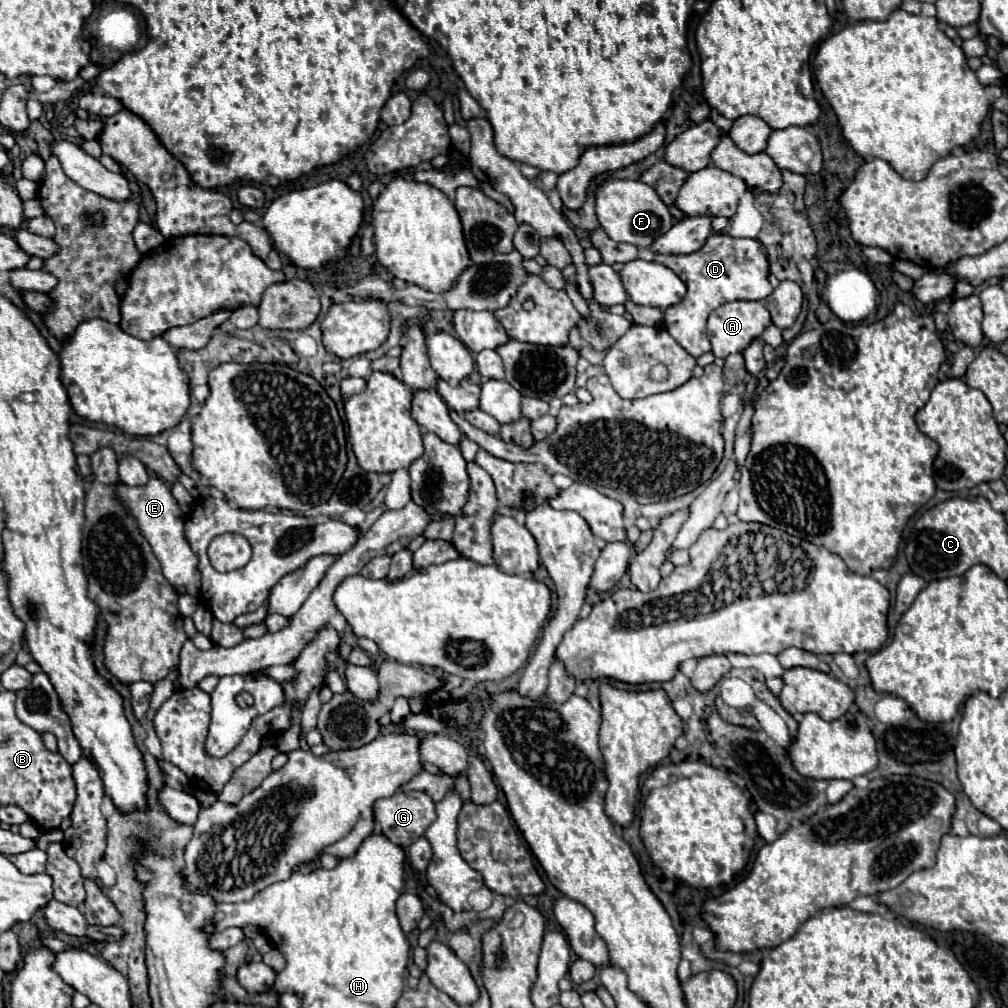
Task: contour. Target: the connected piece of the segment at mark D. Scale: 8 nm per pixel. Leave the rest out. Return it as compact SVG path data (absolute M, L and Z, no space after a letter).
M728 234L710 236L708 242L692 254L656 254L656 262L674 270L686 284L688 292L682 302L664 310L664 324L668 334L694 358L710 352L706 320L718 306L734 300L764 300L772 294L768 282L770 264L758 240L732 238Z

